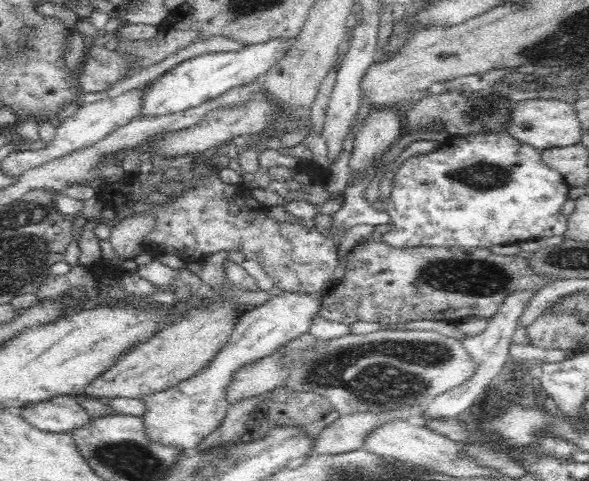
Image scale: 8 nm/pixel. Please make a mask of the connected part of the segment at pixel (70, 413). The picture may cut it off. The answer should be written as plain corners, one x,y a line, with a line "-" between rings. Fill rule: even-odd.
52,396
48,400
26,402
16,411
26,422
38,430
64,432
84,426
91,416
82,408
73,396

